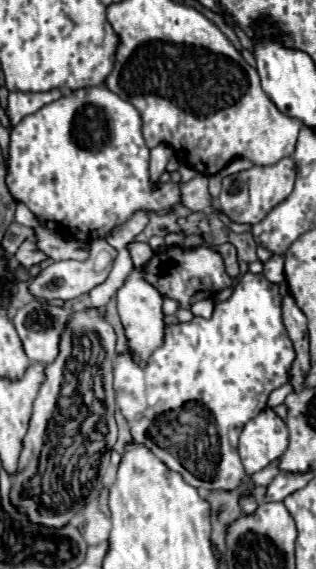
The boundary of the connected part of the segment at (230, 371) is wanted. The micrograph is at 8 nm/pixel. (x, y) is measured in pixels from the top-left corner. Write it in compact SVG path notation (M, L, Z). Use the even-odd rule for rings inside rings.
M246 273L232 297L216 303L210 319L194 317L190 323L166 325L164 345L152 353L146 367L138 367L128 351L116 357L116 405L130 423L132 439L146 445L172 471L180 471L188 485L200 491L234 491L250 479L238 457L238 435L266 407L268 395L288 381L292 361L294 347L282 323L278 285L266 281L264 275Z

